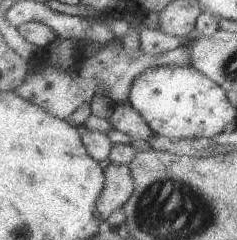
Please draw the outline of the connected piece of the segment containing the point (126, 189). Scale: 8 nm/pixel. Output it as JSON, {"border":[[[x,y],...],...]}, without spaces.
{"border":[[[111,163],[105,172],[107,183],[98,204],[98,214],[104,224],[115,210],[123,208],[135,191],[135,181],[129,166]]]}

